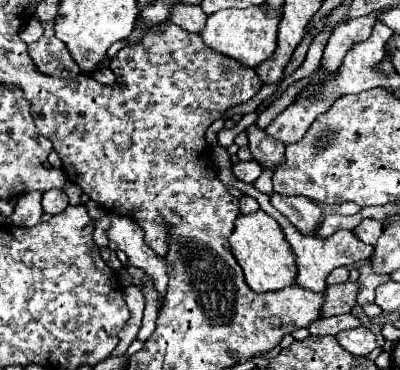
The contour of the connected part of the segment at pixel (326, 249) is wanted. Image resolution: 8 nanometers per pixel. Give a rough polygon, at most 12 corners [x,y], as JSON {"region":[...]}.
{"region":[[268,201],[274,217],[296,255],[296,285],[326,289],[332,269],[370,261],[374,247],[340,229],[326,239],[296,231]]}

